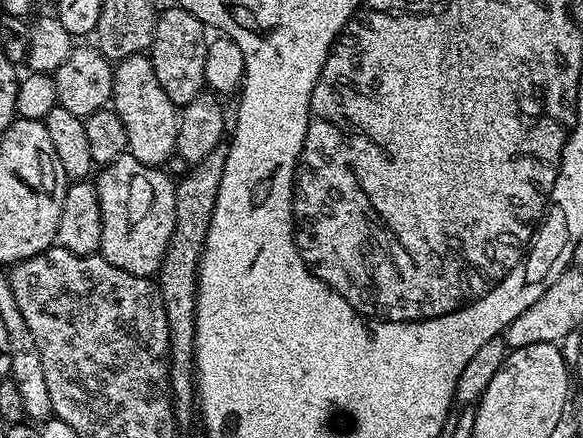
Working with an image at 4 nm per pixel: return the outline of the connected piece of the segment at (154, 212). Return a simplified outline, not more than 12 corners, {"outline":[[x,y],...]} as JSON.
{"outline":[[131,154],[94,180],[98,254],[155,277],[174,229],[166,170]]}

